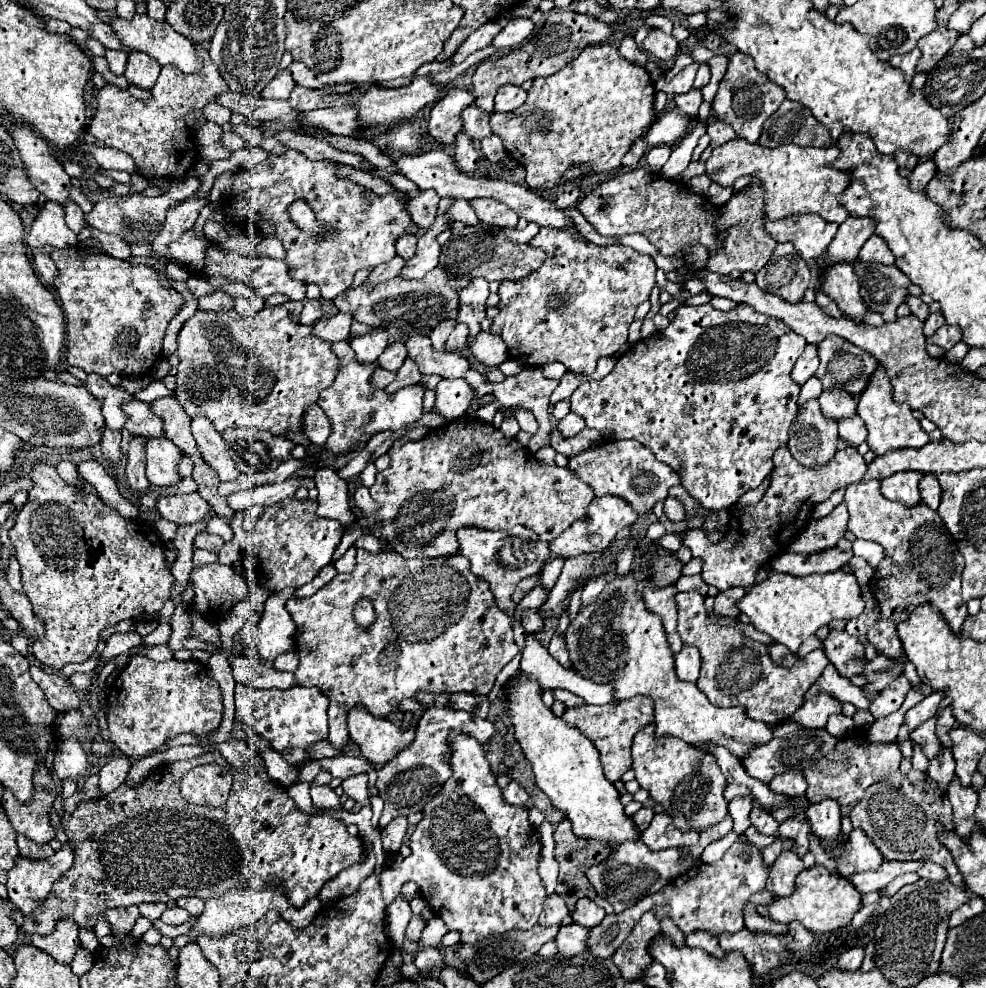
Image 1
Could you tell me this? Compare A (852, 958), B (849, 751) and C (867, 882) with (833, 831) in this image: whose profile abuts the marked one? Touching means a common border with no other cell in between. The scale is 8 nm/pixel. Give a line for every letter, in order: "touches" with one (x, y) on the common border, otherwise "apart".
A: apart
B: touches (826, 799)
C: apart

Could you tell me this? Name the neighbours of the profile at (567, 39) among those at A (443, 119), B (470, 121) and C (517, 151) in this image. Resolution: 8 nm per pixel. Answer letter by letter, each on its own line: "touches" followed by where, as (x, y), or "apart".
A: touches (472, 97)
B: touches (480, 109)
C: touches (572, 59)

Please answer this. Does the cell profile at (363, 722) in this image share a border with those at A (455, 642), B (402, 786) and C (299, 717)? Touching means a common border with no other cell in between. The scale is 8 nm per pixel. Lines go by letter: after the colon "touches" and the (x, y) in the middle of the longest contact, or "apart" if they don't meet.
A: touches (367, 711)
B: touches (399, 752)
C: apart

